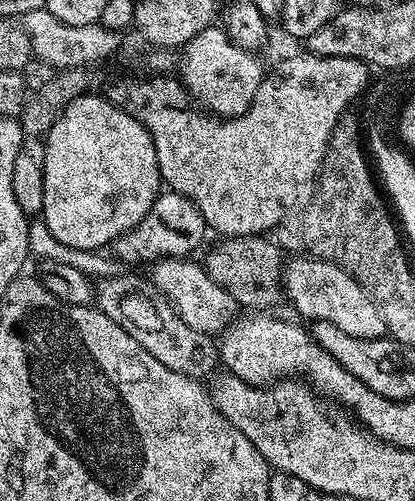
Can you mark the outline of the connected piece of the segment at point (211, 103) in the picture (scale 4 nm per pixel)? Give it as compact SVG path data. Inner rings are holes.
M213 25L202 29L182 50L178 78L188 94L201 108L221 119L237 119L244 115L254 101L266 74L266 67L260 64L260 55L237 45L224 32L223 26Z

